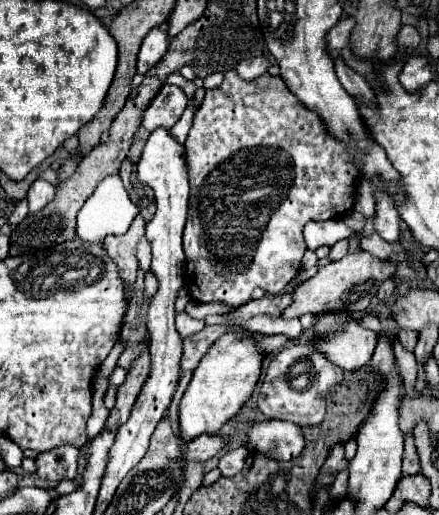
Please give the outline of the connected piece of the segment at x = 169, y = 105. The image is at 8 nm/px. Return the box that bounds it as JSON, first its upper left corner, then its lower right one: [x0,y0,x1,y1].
[143,85,189,131]

